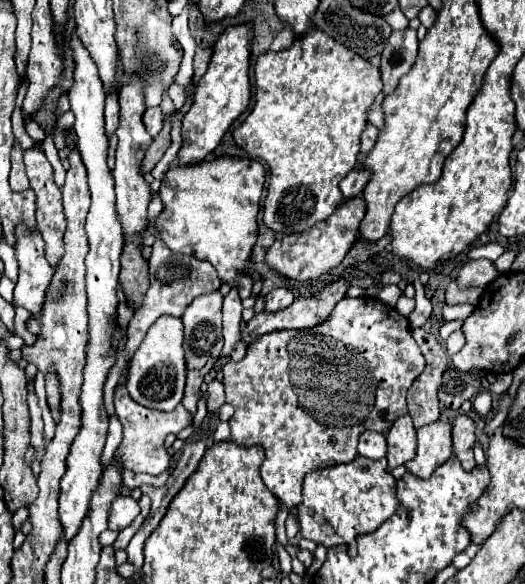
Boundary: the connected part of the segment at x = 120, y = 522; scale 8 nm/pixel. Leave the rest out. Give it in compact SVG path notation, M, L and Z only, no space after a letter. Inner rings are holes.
M120 494L110 508L110 518L108 518L108 528L114 532L120 532L122 528L126 528L140 512L138 500L134 500L132 496Z

